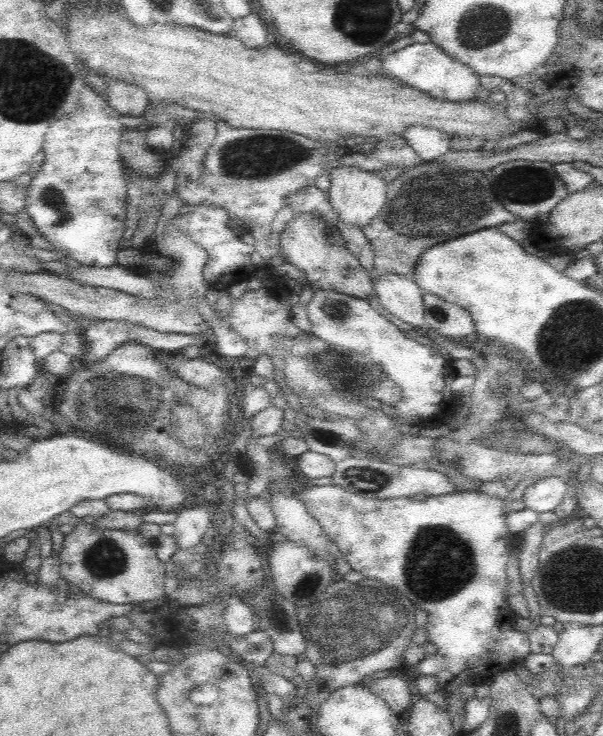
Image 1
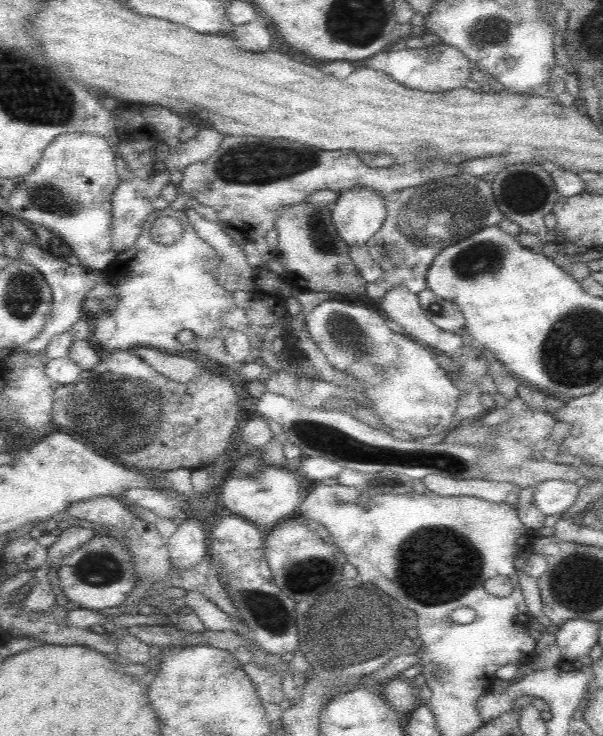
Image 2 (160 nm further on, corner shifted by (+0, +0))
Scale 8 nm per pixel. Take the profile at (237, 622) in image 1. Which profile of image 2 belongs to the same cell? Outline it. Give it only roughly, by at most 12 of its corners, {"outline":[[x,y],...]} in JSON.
{"outline":[[198,592],[186,594],[186,604],[206,630],[235,628],[235,618]]}

